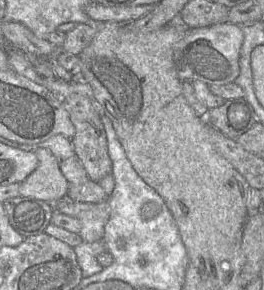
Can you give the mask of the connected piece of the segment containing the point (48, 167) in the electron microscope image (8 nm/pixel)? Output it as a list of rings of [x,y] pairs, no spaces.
[[[44,147],[36,148],[39,165],[24,182],[19,194],[23,197],[57,203],[67,197],[69,182],[60,169],[60,161]]]

